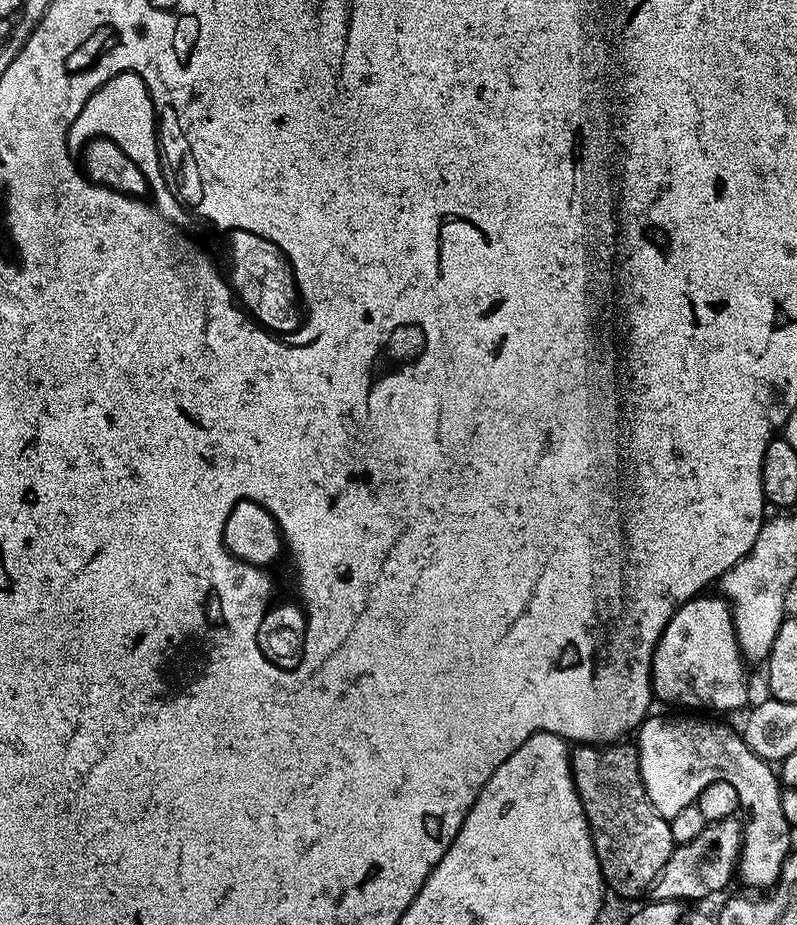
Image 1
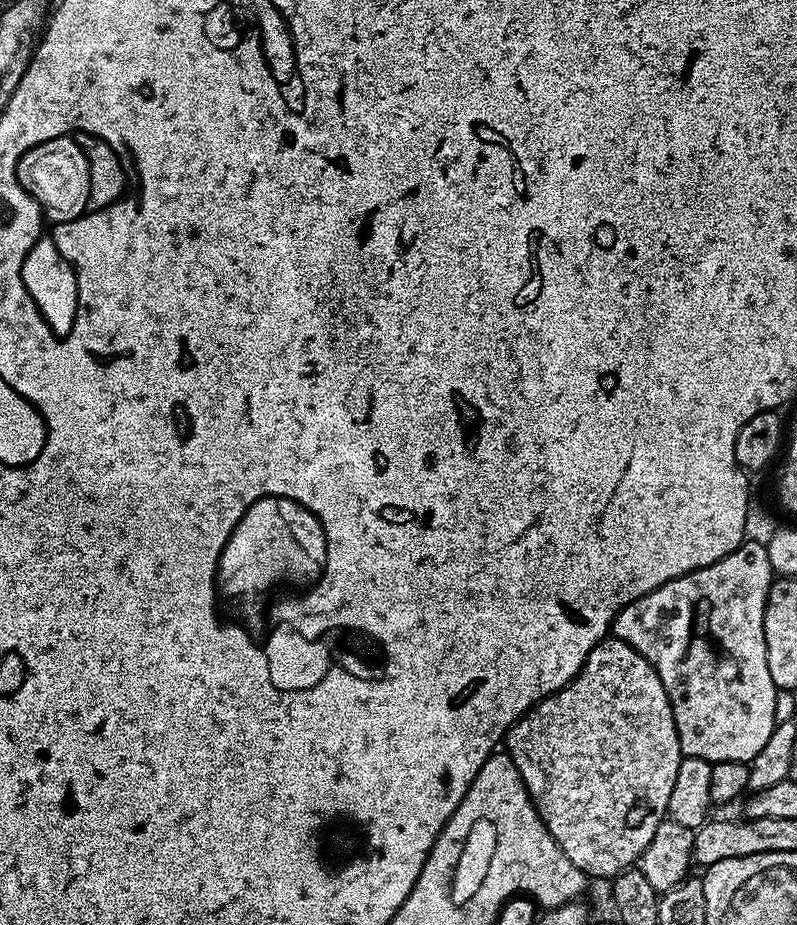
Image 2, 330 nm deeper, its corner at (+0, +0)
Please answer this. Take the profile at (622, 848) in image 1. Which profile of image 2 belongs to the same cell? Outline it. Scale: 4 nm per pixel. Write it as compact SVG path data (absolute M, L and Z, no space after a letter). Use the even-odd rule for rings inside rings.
M615 638L598 641L594 650L590 650L582 671L565 688L538 701L508 731L506 751L514 766L518 766L518 774L522 774L522 782L526 786L528 797L531 798L537 814L542 818L546 830L550 830L554 842L558 842L562 854L566 854L566 858L570 858L570 862L574 862L574 866L578 866L578 870L582 870L589 878L595 876L614 878L619 872L633 867L639 861L646 846L650 846L650 838L654 838L654 830L658 830L658 826L668 815L670 790L674 790L674 777L678 774L678 766L682 759L678 730L674 726L674 714L670 706L670 698L666 694L666 686L662 686L662 678L658 678L654 666L650 666L650 662L646 662L646 658L642 658L642 654L634 650L634 646Z

